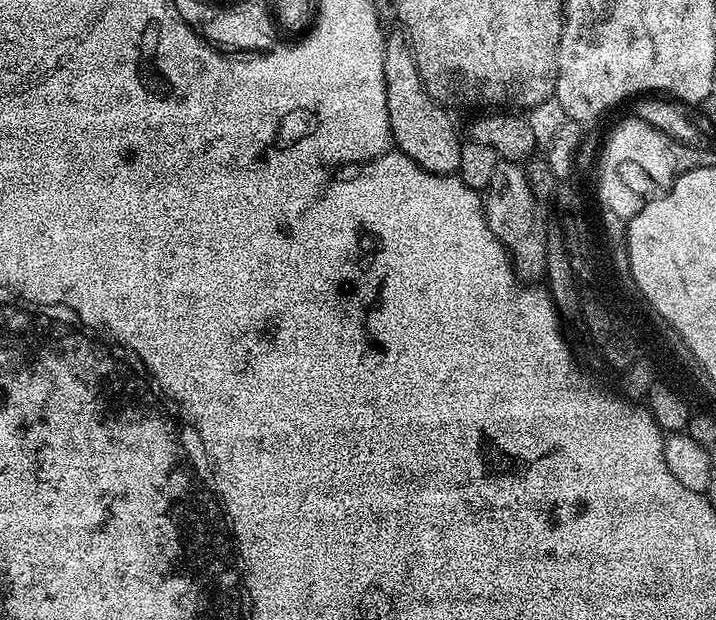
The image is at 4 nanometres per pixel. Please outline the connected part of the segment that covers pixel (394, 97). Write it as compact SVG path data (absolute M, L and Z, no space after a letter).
M389 35L384 41L384 81L388 130L402 154L406 154L418 167L435 176L459 173L462 137L456 133L456 128L448 117L451 115L425 90L412 51L408 48L408 41L403 35Z

